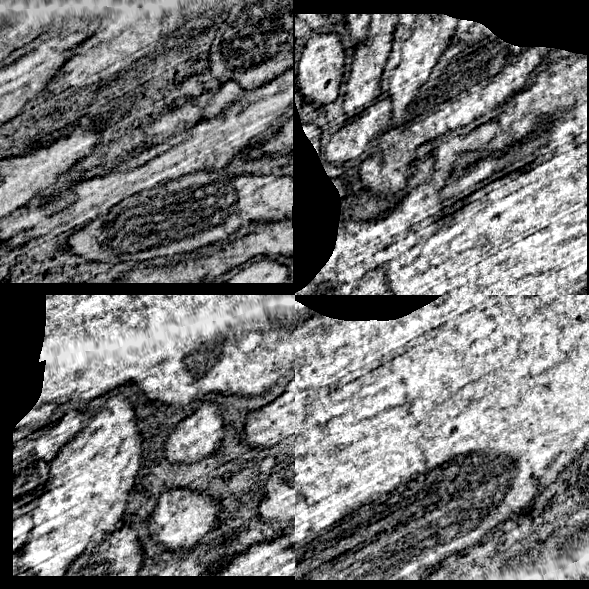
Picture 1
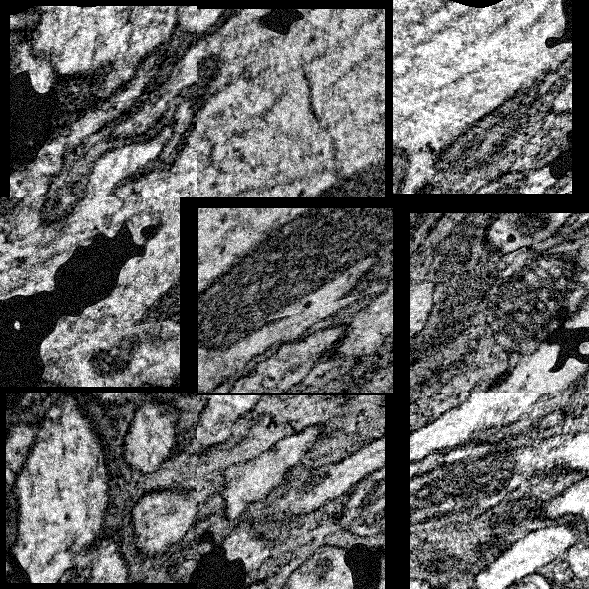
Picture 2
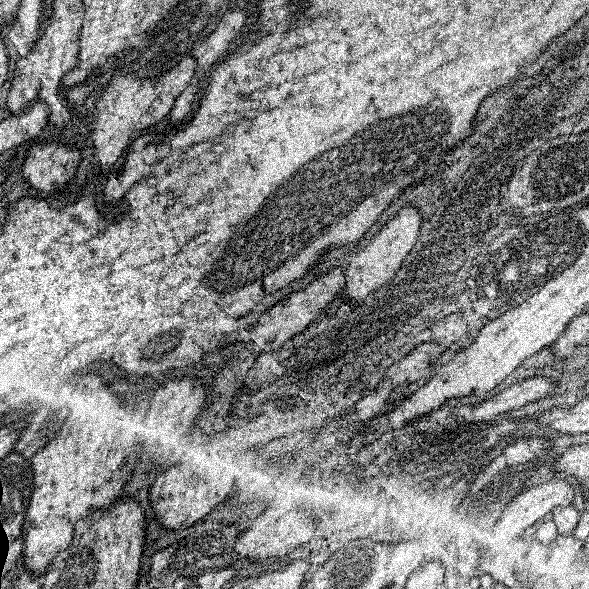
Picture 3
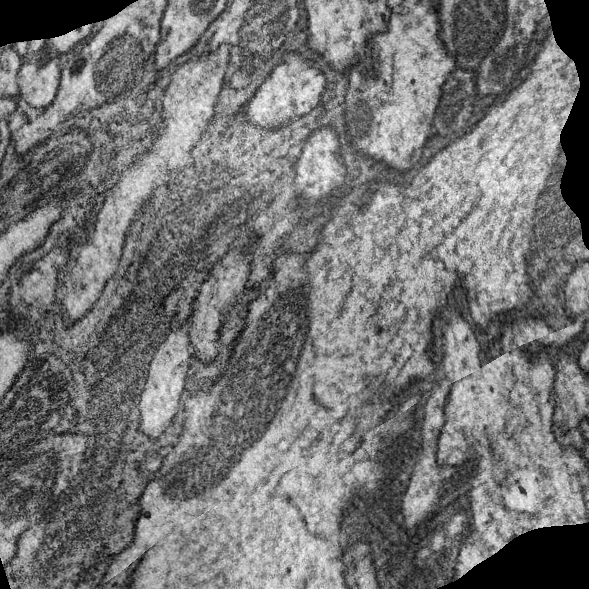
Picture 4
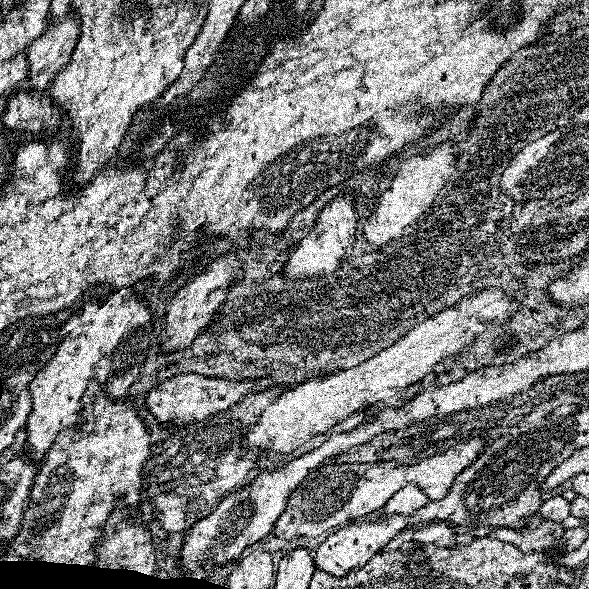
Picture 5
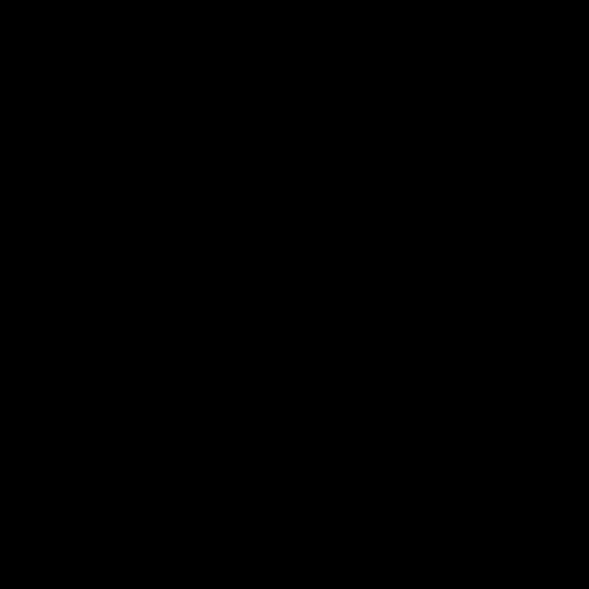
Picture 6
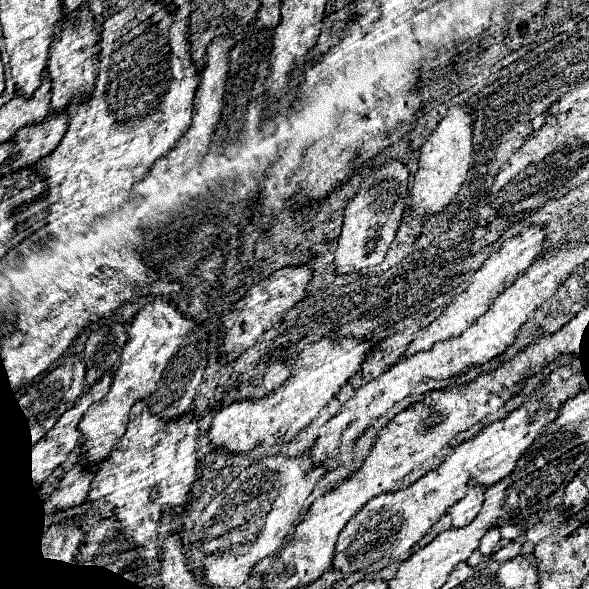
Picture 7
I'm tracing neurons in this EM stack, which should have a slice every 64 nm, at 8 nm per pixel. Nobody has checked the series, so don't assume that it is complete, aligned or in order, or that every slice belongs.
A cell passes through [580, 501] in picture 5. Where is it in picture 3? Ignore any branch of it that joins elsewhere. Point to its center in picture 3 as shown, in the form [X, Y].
[565, 550]

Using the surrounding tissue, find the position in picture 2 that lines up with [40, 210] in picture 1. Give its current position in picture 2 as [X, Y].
[296, 495]

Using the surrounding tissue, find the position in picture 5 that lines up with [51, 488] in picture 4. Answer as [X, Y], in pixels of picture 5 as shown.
[564, 138]

